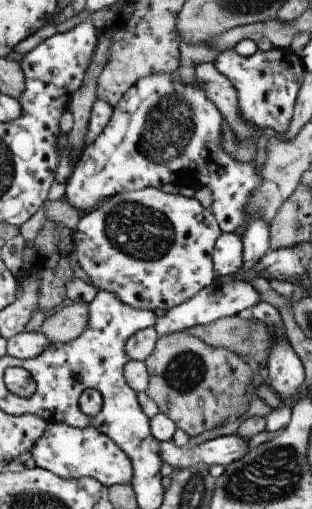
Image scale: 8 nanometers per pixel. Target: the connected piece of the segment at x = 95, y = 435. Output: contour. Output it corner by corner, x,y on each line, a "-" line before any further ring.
48,422
43,435
35,441
35,445
33,445
30,452
37,467
45,468
64,478
94,477
107,487
120,483
130,483
132,485
133,470
129,457
109,436
101,433
93,426
81,429
66,423

